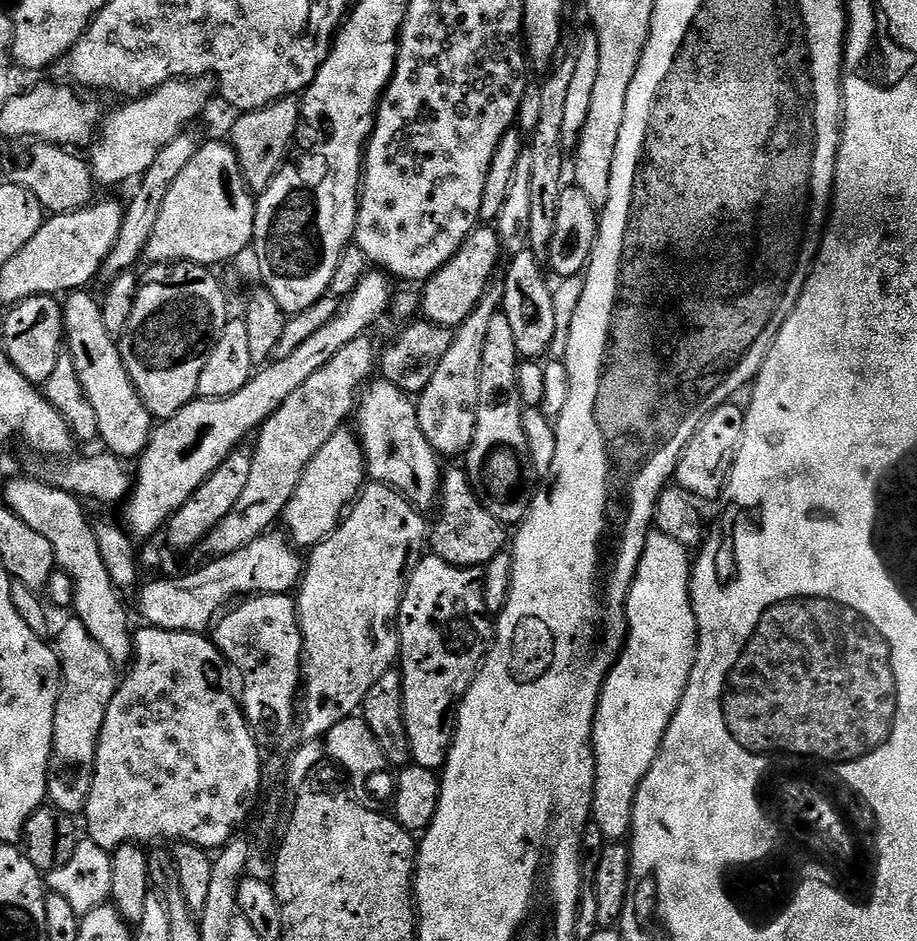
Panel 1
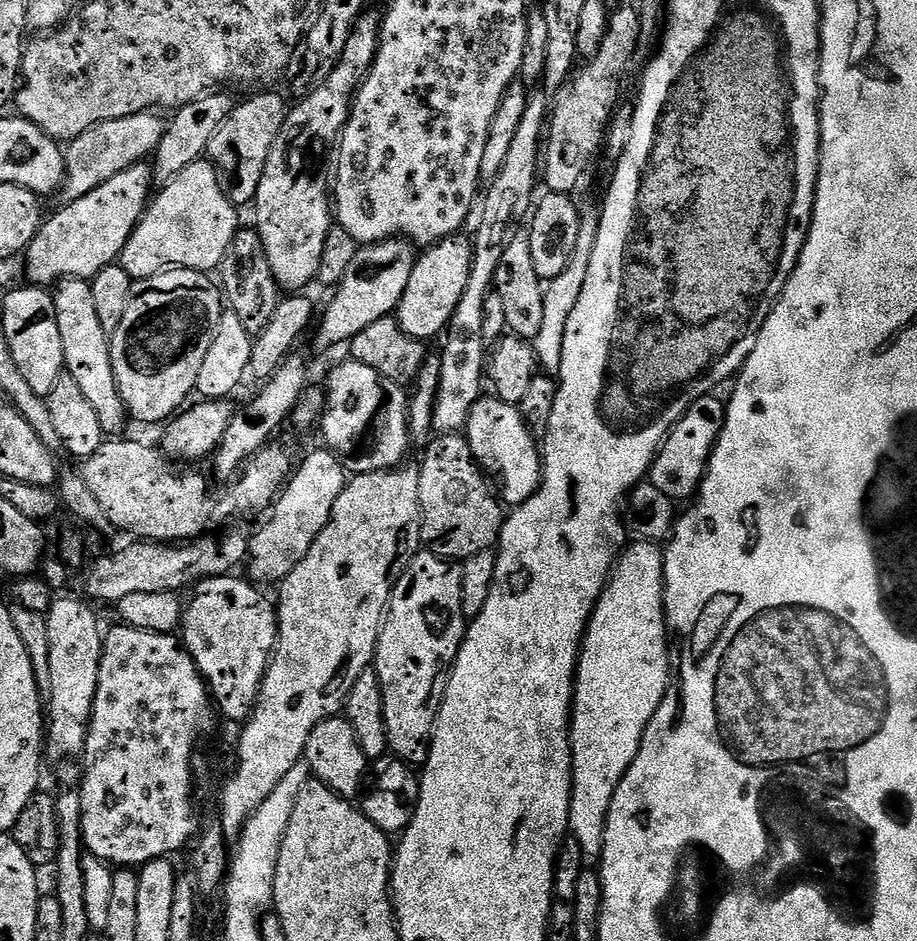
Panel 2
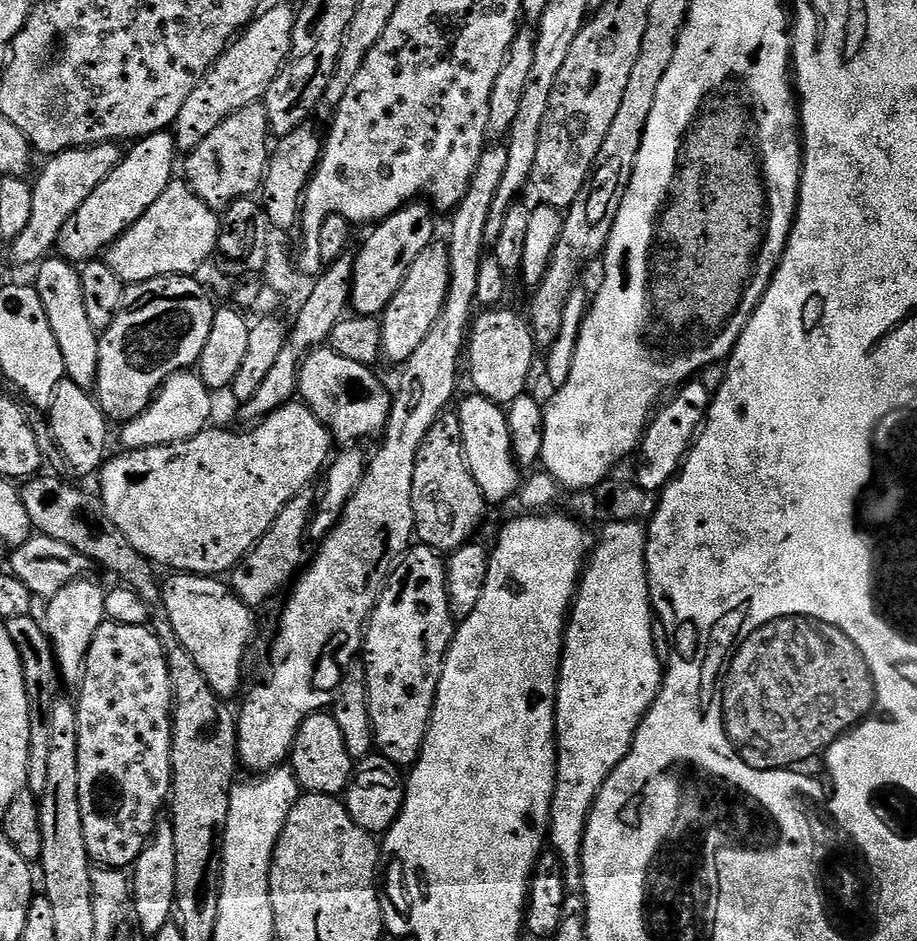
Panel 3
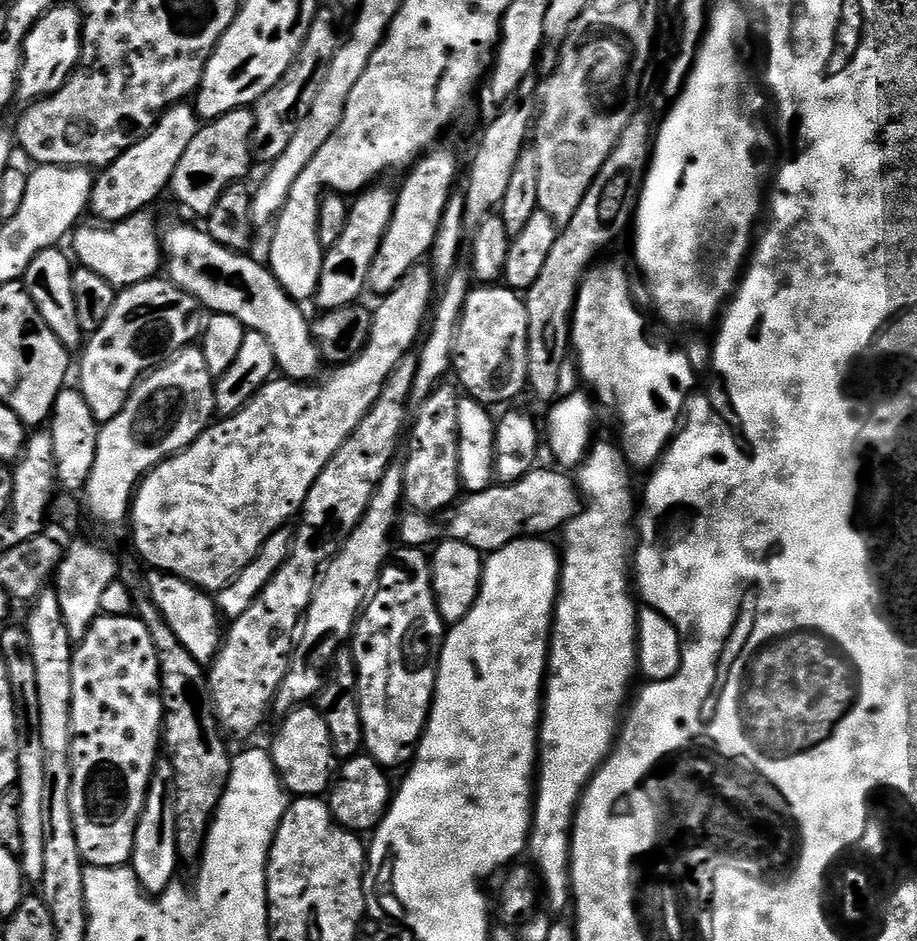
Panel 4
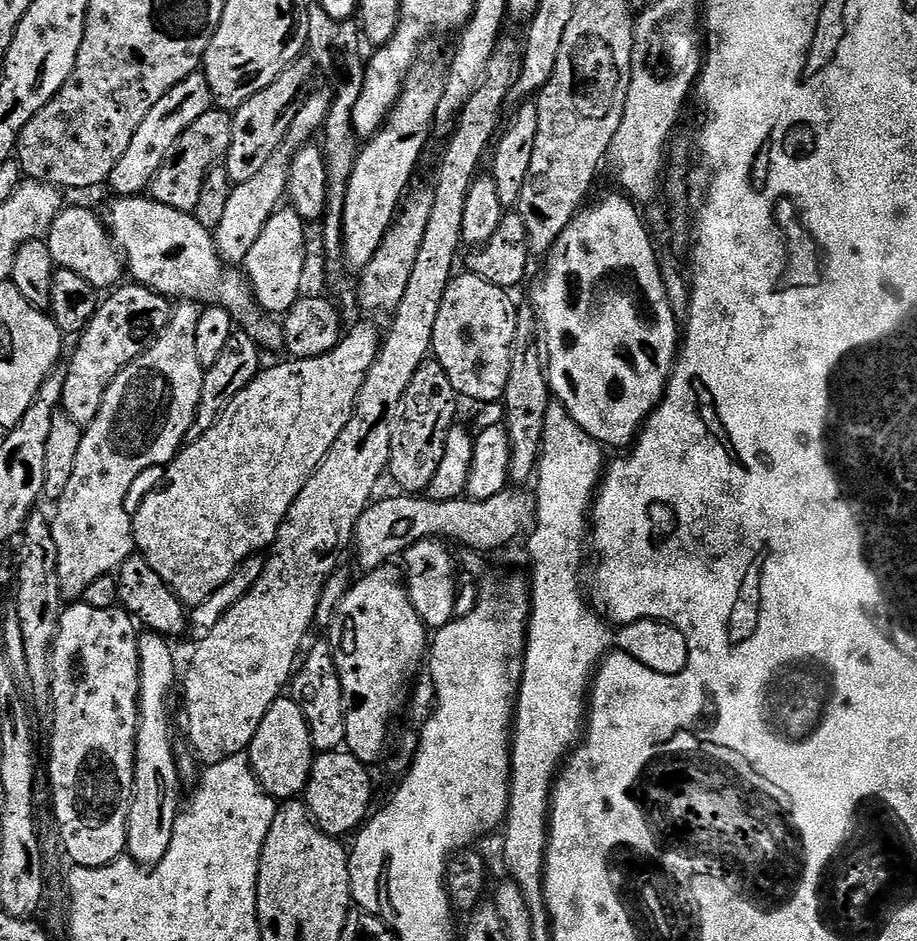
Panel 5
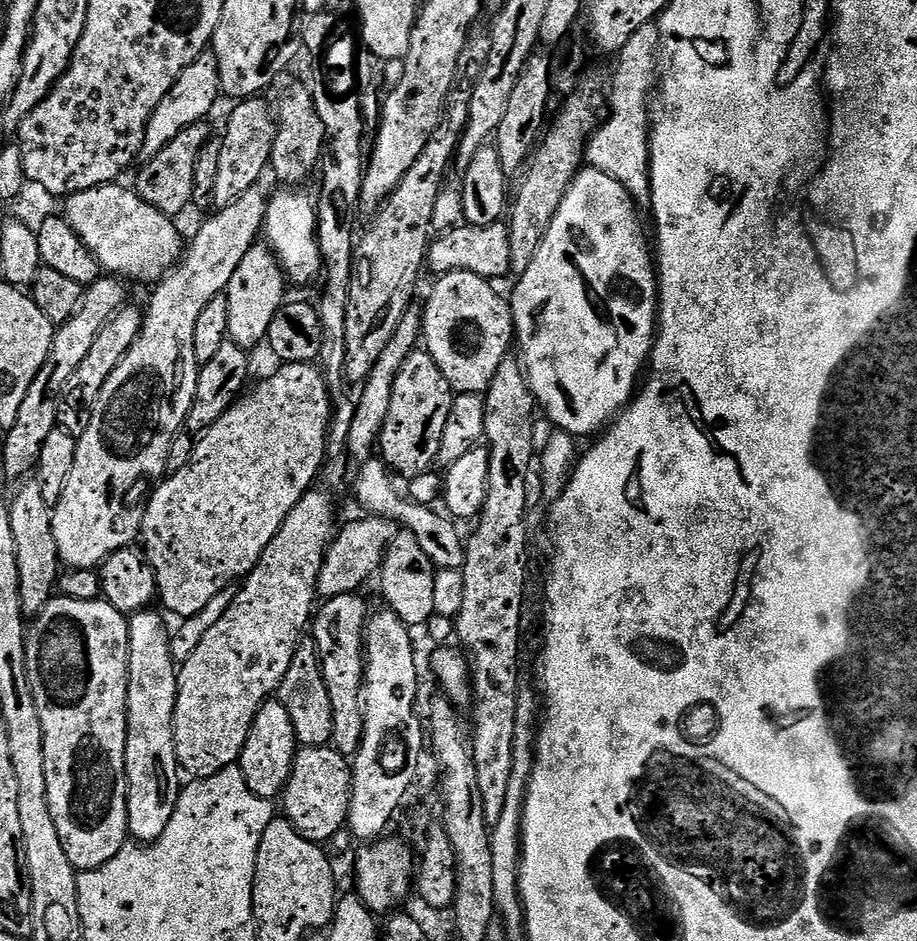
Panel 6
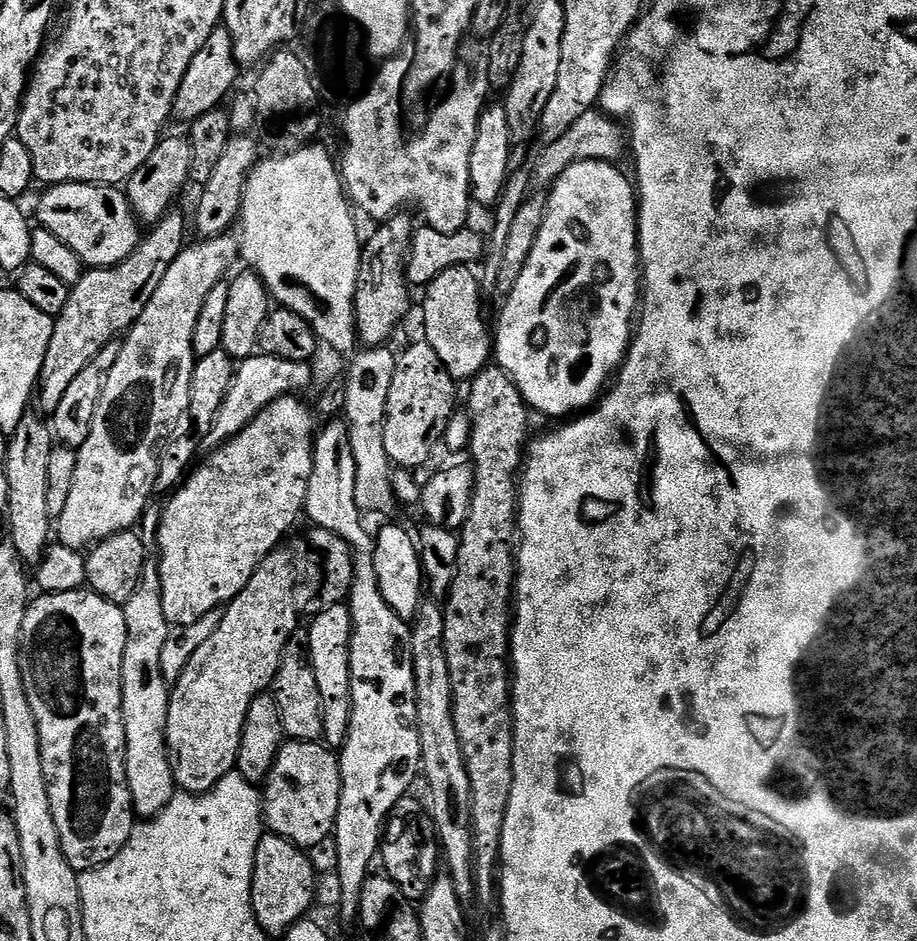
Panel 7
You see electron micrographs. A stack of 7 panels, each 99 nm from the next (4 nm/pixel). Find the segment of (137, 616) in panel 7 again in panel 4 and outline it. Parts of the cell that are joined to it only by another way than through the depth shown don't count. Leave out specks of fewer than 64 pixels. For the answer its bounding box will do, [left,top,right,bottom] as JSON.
[130,758,178,894]

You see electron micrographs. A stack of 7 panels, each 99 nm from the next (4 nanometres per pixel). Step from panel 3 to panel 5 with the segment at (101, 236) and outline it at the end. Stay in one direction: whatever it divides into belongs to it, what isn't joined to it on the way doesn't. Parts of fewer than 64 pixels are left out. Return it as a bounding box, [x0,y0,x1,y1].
[107,71,212,197]

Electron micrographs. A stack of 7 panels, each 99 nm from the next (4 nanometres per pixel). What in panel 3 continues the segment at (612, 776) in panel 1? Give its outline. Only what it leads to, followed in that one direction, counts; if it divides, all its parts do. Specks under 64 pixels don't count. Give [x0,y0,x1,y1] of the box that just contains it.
[548,520,665,870]

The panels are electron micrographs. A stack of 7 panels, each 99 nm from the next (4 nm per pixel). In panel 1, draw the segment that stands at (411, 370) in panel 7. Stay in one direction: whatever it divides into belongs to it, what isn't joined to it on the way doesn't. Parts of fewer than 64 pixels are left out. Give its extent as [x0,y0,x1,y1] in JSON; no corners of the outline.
[430,466,509,568]

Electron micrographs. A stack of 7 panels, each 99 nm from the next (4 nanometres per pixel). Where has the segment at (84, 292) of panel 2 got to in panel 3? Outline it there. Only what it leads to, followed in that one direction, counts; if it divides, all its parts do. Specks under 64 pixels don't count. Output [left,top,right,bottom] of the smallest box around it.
[34,258,100,389]

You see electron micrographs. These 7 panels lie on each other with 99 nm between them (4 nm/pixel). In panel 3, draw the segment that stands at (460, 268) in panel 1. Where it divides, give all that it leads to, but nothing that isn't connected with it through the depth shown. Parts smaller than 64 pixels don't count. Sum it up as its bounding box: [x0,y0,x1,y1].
[382,243,450,366]

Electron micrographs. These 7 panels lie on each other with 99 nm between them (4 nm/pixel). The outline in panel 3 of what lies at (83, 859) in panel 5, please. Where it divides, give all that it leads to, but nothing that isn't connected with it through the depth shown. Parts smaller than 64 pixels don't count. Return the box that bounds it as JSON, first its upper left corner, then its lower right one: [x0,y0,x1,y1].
[75,622,172,870]

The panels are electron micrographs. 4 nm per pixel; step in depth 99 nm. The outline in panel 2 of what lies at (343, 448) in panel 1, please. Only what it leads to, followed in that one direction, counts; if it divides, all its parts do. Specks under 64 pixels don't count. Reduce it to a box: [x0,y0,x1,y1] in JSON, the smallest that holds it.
[246,451,350,586]

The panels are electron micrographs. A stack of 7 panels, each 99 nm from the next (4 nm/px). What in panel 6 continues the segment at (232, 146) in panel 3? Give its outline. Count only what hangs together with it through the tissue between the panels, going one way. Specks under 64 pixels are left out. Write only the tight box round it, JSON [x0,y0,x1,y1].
[134,122,210,217]

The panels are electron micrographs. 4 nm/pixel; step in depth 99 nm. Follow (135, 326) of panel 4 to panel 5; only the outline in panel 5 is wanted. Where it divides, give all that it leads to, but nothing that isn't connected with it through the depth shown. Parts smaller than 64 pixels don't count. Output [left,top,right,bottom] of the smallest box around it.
[60,282,174,426]

